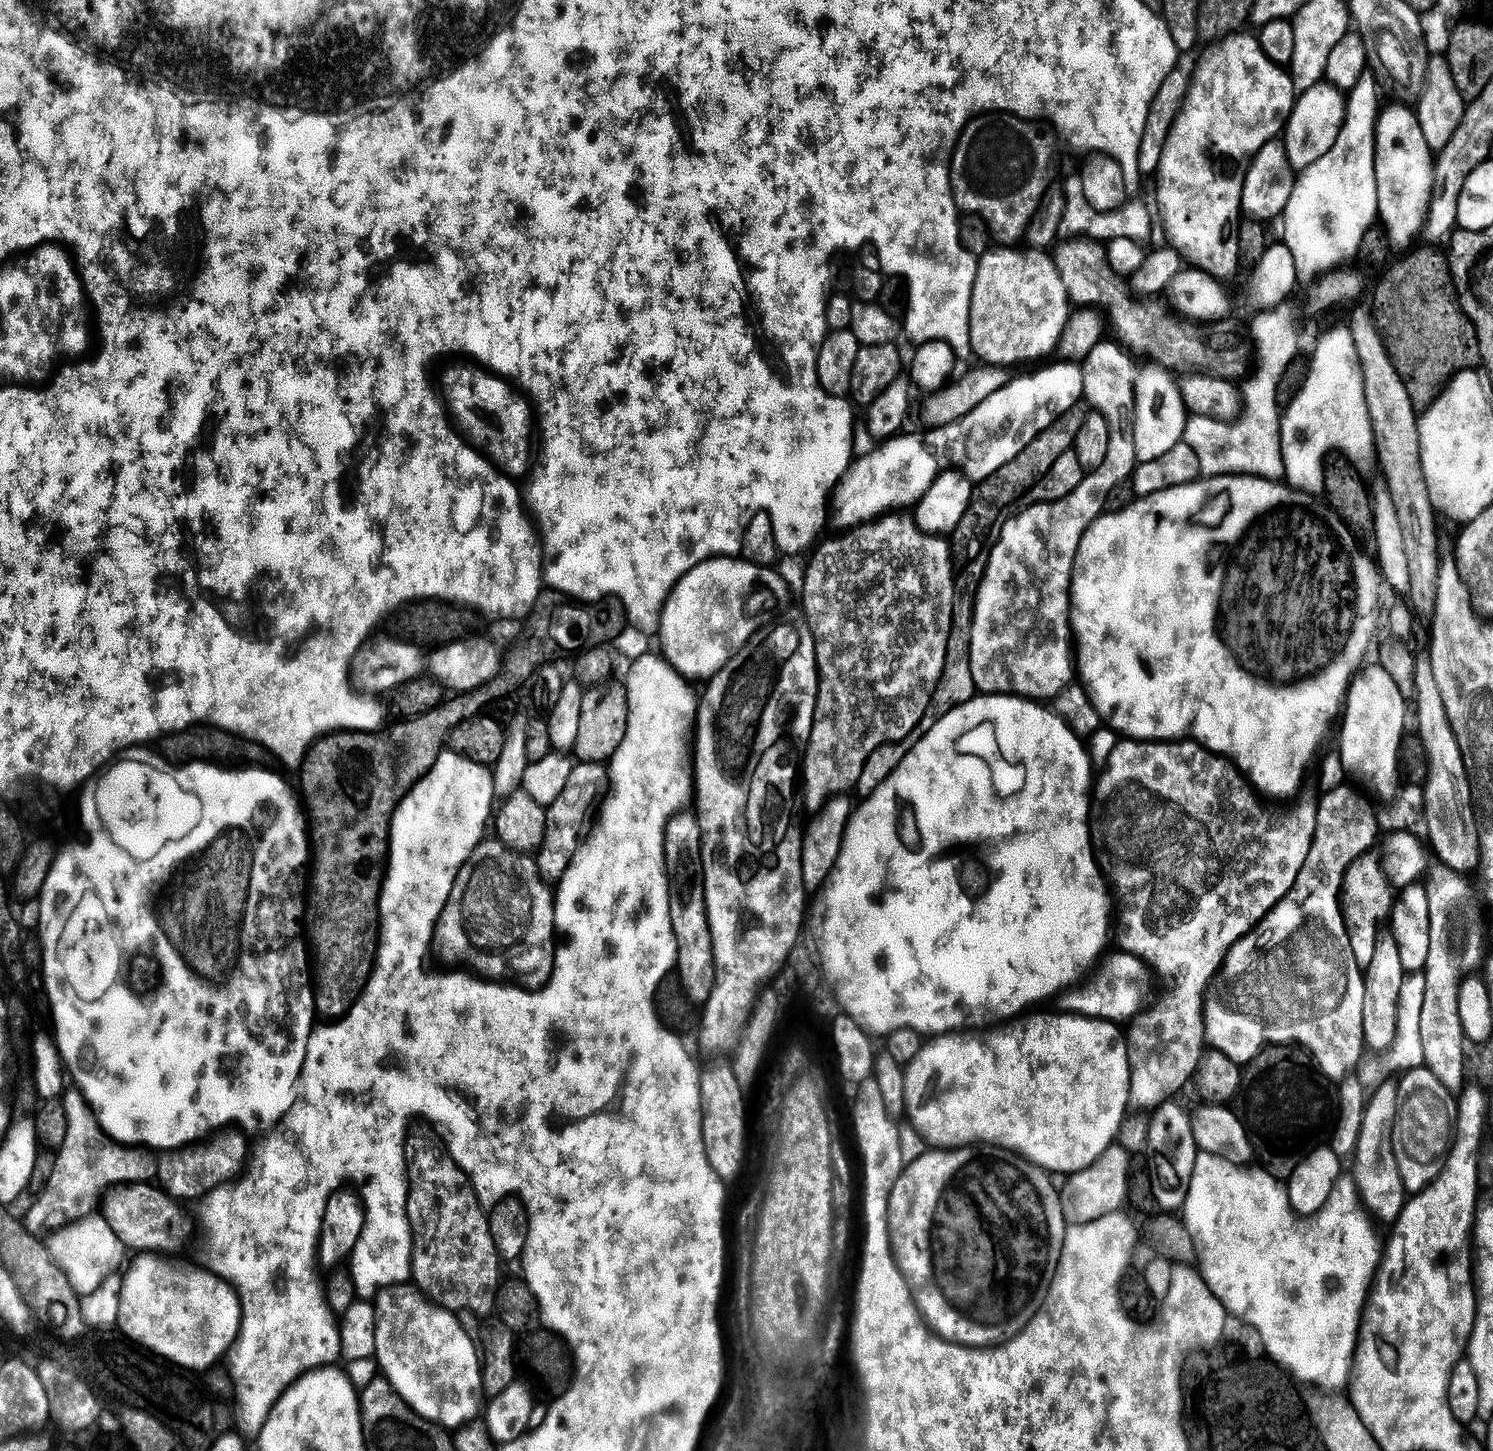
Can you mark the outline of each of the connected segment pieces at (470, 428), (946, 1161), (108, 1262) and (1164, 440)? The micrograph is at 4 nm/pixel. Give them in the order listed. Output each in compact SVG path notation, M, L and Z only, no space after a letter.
M468 367L472 368L464 368L461 372L448 372L444 376L446 404L455 423L463 429L467 439L477 449L486 449L488 459L501 472L513 478L521 478L520 476L524 475L527 477L533 467L532 428L534 432L534 408L529 397L524 394L515 396L512 393L513 385L507 379L483 367Z
M965 1146L962 1148L942 1148L928 1150L925 1156L905 1167L904 1173L898 1178L894 1190L890 1194L888 1203L888 1232L892 1236L892 1250L896 1254L896 1263L908 1284L912 1288L912 1297L917 1301L929 1300L932 1304L945 1304L945 1308L936 1308L932 1312L933 1320L930 1327L937 1336L945 1338L963 1338L969 1345L995 1346L1016 1335L1018 1329L1031 1322L1044 1306L1045 1289L1040 1288L1044 1278L1044 1271L1054 1274L1060 1265L1062 1250L1066 1242L1066 1234L1070 1227L1068 1215L1064 1213L1064 1202L1059 1187L1049 1192L1040 1189L1040 1183L1046 1179L1043 1168L1032 1163L1031 1160L1010 1152L1006 1148L995 1146Z
M100 1216L88 1217L53 1231L47 1246L60 1269L84 1298L94 1294L108 1278L121 1271L120 1263L126 1255L124 1243L118 1238L118 1234L114 1234L107 1220Z
M1144 366L1136 373L1136 458L1141 464L1154 462L1184 439L1189 413L1173 373L1160 366Z

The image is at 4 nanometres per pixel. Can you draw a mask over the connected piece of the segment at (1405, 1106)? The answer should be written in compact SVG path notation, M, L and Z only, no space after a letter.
M1427 1066L1407 1069L1403 1073L1404 1077L1399 1077L1398 1087L1400 1096L1398 1098L1398 1114L1396 1115L1396 1125L1392 1127L1392 1145L1394 1146L1394 1154L1396 1156L1449 1156L1452 1153L1452 1145L1456 1139L1456 1110L1458 1107L1457 1097L1447 1088L1438 1078L1438 1074L1434 1074Z

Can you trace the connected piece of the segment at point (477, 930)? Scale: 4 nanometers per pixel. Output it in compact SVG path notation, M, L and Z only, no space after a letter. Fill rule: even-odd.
M488 838L460 867L448 899L452 906L445 908L440 920L464 920L464 936L506 934L504 942L508 942L508 934L518 938L524 932L534 932L534 936L522 944L528 944L528 948L548 948L557 935L556 902L554 894L546 894L549 887L549 881L540 873L539 863L531 855L513 852L504 847L500 839ZM514 928L520 932L514 934Z

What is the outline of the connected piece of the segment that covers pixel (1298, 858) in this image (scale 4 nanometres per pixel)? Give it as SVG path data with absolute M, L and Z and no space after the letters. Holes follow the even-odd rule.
M1124 738L1119 741L1121 744L1113 750L1108 756L1108 765L1104 768L1104 773L1099 773L1098 779L1094 784L1094 799L1092 801L1092 819L1090 827L1092 830L1092 842L1102 861L1103 871L1110 879L1111 885L1118 893L1118 912L1120 927L1120 944L1119 947L1127 952L1129 948L1132 951L1128 954L1134 955L1143 960L1149 969L1156 970L1161 968L1164 972L1173 972L1174 975L1180 976L1176 982L1178 984L1178 994L1166 999L1160 1006L1159 1010L1153 1012L1148 1020L1142 1021L1138 1028L1143 1036L1149 1038L1148 1052L1142 1048L1138 1054L1130 1054L1132 1074L1131 1074L1131 1098L1129 1103L1133 1109L1148 1108L1154 1110L1162 1103L1167 1103L1172 1096L1182 1091L1186 1085L1188 1087L1195 1079L1196 1071L1200 1068L1200 1063L1206 1054L1206 1006L1202 1002L1201 996L1194 992L1192 988L1204 988L1212 979L1217 979L1218 973L1223 969L1225 960L1232 947L1238 941L1252 932L1257 925L1261 924L1267 915L1271 914L1284 898L1290 893L1298 879L1298 874L1302 871L1302 866L1306 863L1312 840L1316 832L1316 809L1315 803L1304 804L1297 812L1286 817L1285 820L1279 820L1276 816L1271 816L1258 799L1257 793L1251 784L1242 775L1235 764L1229 762L1225 757L1218 756L1214 752L1209 752L1207 748L1197 744L1192 740L1184 740L1180 743L1161 742L1158 740L1134 740ZM1128 912L1128 920L1121 917Z

